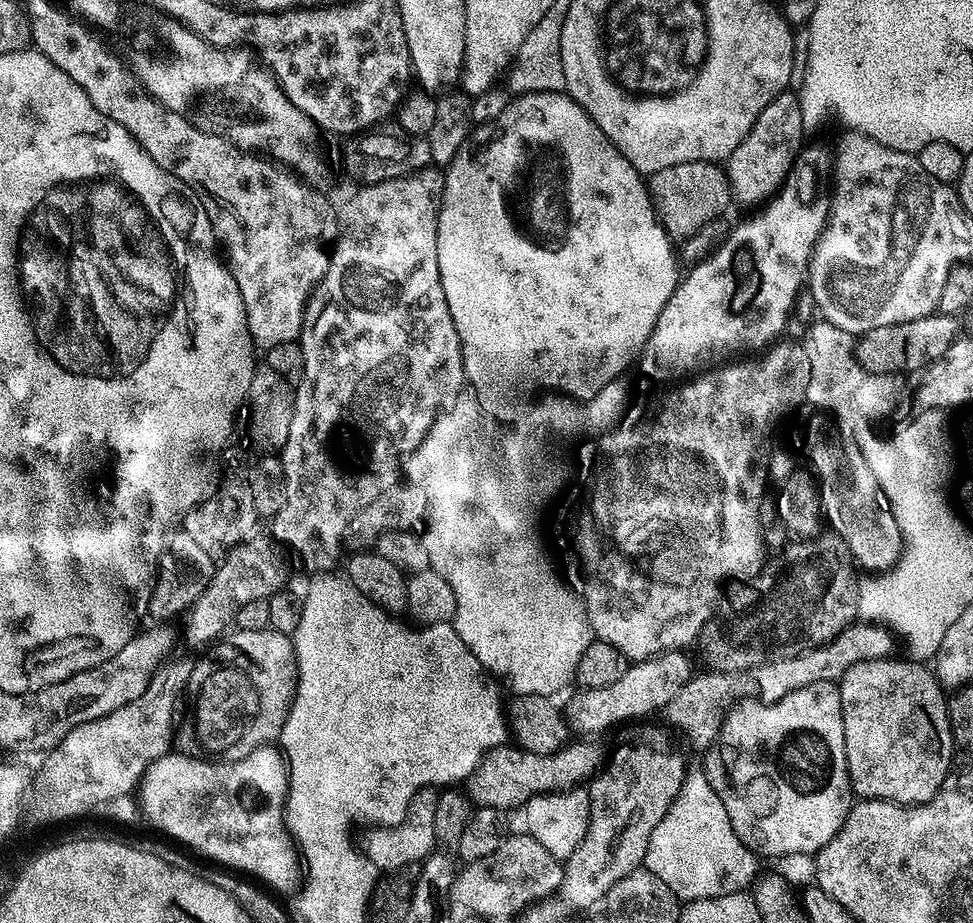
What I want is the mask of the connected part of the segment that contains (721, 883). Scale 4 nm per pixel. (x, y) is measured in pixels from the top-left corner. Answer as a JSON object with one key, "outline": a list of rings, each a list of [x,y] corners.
{"outline":[[[689,767],[685,771],[684,781],[675,799],[669,805],[662,820],[658,822],[658,826],[654,826],[650,834],[643,867],[658,874],[658,878],[662,878],[666,886],[670,886],[677,900],[687,902],[718,898],[726,894],[745,891],[757,877],[756,863],[758,863],[756,853],[751,852],[740,841],[738,834],[734,834],[734,826],[730,826],[730,814],[726,814],[726,806],[722,806],[722,798],[718,798],[718,794],[710,786],[703,767]]]}

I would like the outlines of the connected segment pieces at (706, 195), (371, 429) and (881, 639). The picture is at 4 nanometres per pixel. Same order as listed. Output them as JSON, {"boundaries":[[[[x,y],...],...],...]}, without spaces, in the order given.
{"boundaries":[[[[710,160],[666,166],[666,170],[651,173],[646,183],[656,217],[660,219],[664,231],[676,242],[688,240],[691,236],[699,237],[708,224],[721,219],[719,216],[734,200],[732,189],[728,187],[727,171]]],[[[425,166],[417,168],[415,171],[408,173],[405,176],[395,176],[384,182],[377,184],[365,184],[355,189],[357,192],[349,198],[344,204],[344,209],[338,212],[338,231],[334,237],[334,247],[331,249],[328,258],[328,269],[324,277],[316,283],[315,288],[308,294],[308,305],[304,308],[304,325],[300,331],[300,339],[298,341],[300,349],[302,350],[302,358],[306,361],[304,367],[304,379],[294,388],[294,399],[292,402],[292,409],[295,412],[297,421],[302,422],[302,426],[297,427],[296,434],[296,452],[298,454],[298,462],[296,464],[295,472],[292,478],[292,485],[290,488],[289,498],[286,506],[282,506],[282,510],[278,510],[278,514],[271,517],[270,524],[272,528],[285,540],[288,544],[293,544],[298,551],[304,555],[304,560],[310,567],[316,568],[312,570],[332,570],[337,566],[336,559],[340,556],[340,543],[344,540],[344,535],[357,523],[359,516],[376,498],[384,495],[387,492],[392,492],[395,489],[395,484],[399,482],[400,476],[402,480],[402,461],[412,453],[417,446],[426,438],[426,434],[430,430],[430,426],[434,426],[437,416],[441,411],[447,409],[449,405],[460,399],[462,393],[466,388],[466,377],[464,375],[464,363],[462,362],[462,350],[460,349],[460,339],[458,338],[458,330],[454,330],[454,322],[450,318],[450,306],[446,306],[446,294],[442,290],[442,278],[438,274],[438,238],[436,237],[436,213],[440,210],[440,199],[444,193],[444,172],[436,166]]],[[[853,622],[843,628],[830,642],[815,648],[807,648],[805,652],[784,654],[775,660],[761,664],[755,669],[756,684],[760,687],[759,695],[764,698],[779,698],[798,688],[805,688],[810,684],[822,681],[836,682],[844,676],[850,666],[867,660],[882,660],[894,644],[893,637],[874,624],[868,622]]]]}

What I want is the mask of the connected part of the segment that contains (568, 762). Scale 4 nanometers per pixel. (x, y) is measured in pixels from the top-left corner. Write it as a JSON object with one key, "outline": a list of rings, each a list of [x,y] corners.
{"outline":[[[571,744],[559,748],[554,754],[530,754],[515,746],[492,748],[481,757],[476,769],[468,776],[468,800],[476,808],[519,809],[535,796],[581,787],[601,771],[600,748],[596,744]]]}

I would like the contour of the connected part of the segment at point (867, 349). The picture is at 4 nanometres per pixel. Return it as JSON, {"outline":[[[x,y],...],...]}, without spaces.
{"outline":[[[933,314],[911,322],[895,323],[892,326],[878,326],[874,330],[859,333],[854,344],[857,365],[865,373],[883,376],[901,375],[900,372],[917,373],[941,357],[956,339],[957,317]]]}

